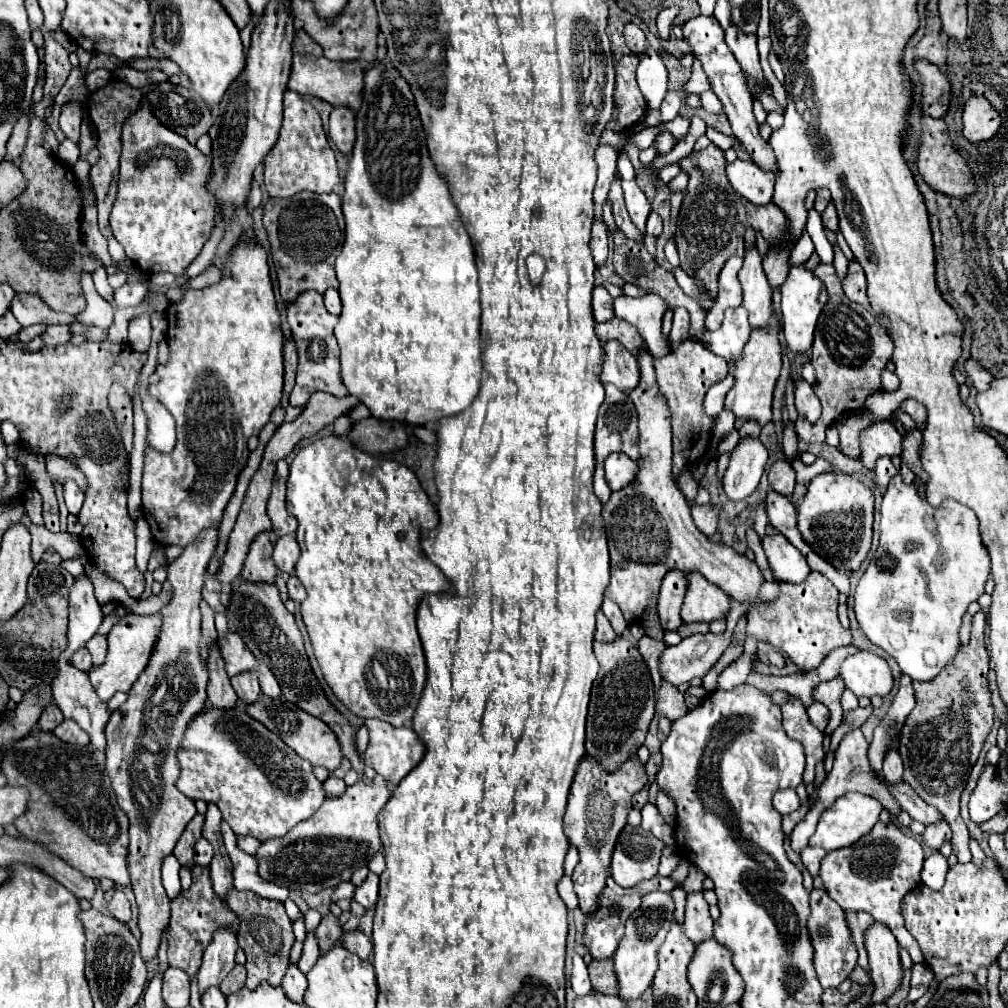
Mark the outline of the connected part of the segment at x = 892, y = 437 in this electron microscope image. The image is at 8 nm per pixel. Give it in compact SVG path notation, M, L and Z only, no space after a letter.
M878 421L860 431L860 461L866 469L874 469L874 463L882 455L900 455L900 433L890 421Z

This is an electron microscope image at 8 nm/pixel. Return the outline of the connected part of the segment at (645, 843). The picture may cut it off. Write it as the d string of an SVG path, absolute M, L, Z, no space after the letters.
M626 825L612 853L610 875L620 887L634 887L644 879L658 875L658 863L664 843L642 827Z

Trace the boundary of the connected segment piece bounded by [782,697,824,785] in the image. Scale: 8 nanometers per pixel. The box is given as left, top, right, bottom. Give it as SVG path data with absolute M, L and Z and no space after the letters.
M794 697L788 705L782 705L782 715L784 715L784 731L790 739L796 739L804 745L806 751L806 771L804 771L804 785L812 785L814 775L816 775L816 765L824 759L824 733L820 733L808 719L806 707L798 697Z

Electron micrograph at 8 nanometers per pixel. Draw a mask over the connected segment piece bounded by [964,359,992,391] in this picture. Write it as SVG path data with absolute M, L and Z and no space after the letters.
M968 359L964 367L966 367L966 373L968 373L970 383L972 383L978 391L988 389L988 385L990 385L990 381L992 381L992 375L990 375L982 365L978 365L974 359Z

